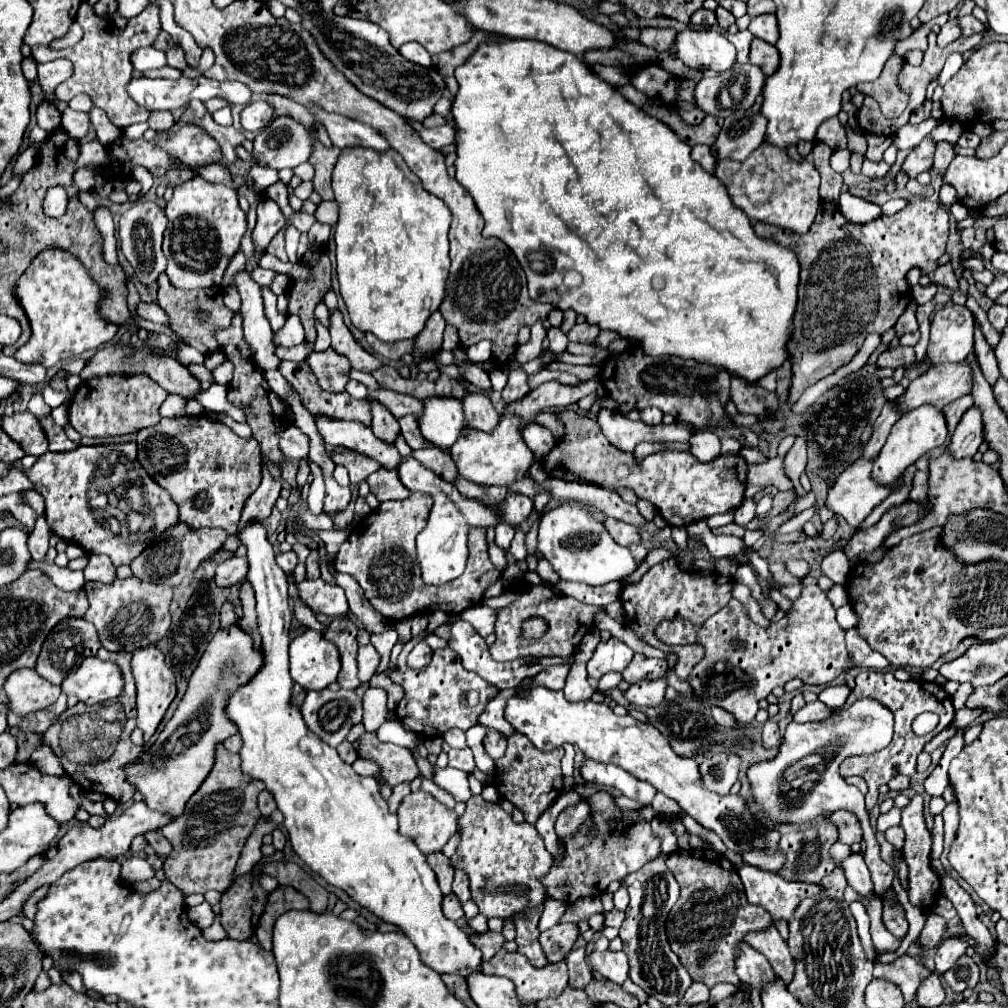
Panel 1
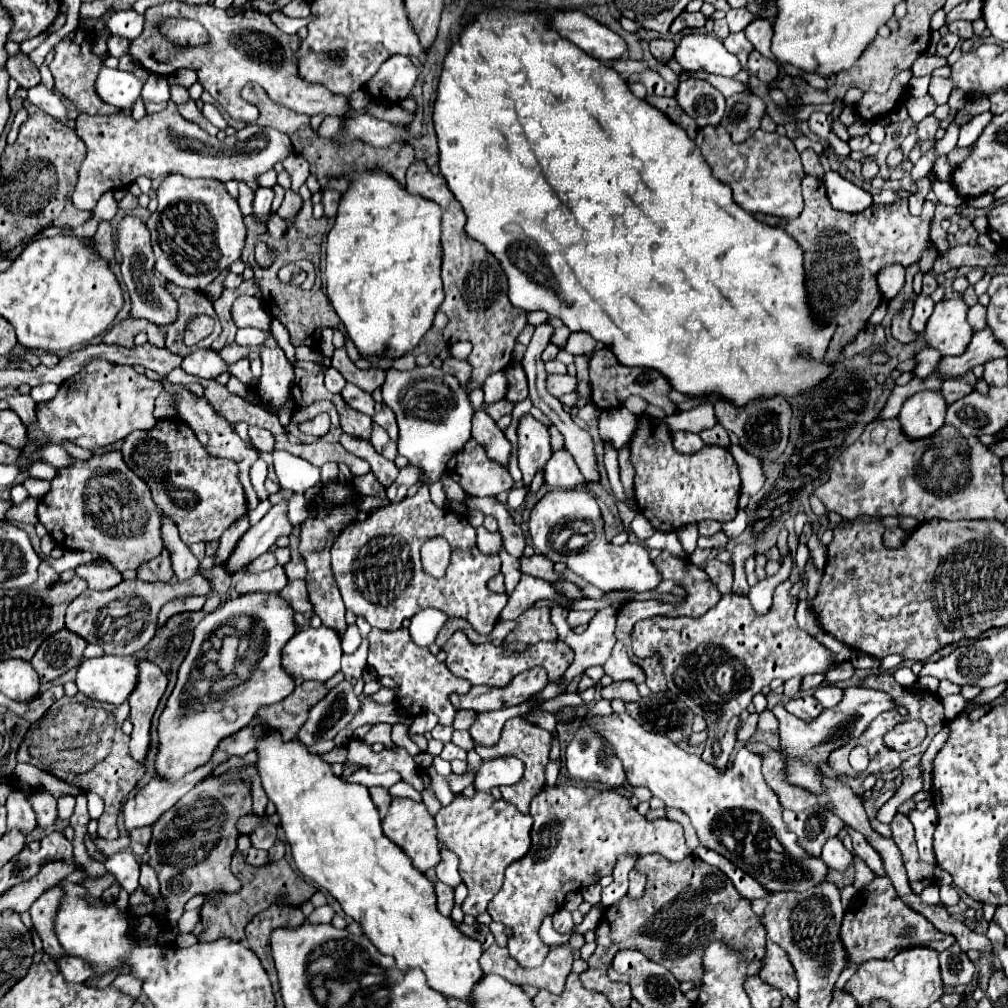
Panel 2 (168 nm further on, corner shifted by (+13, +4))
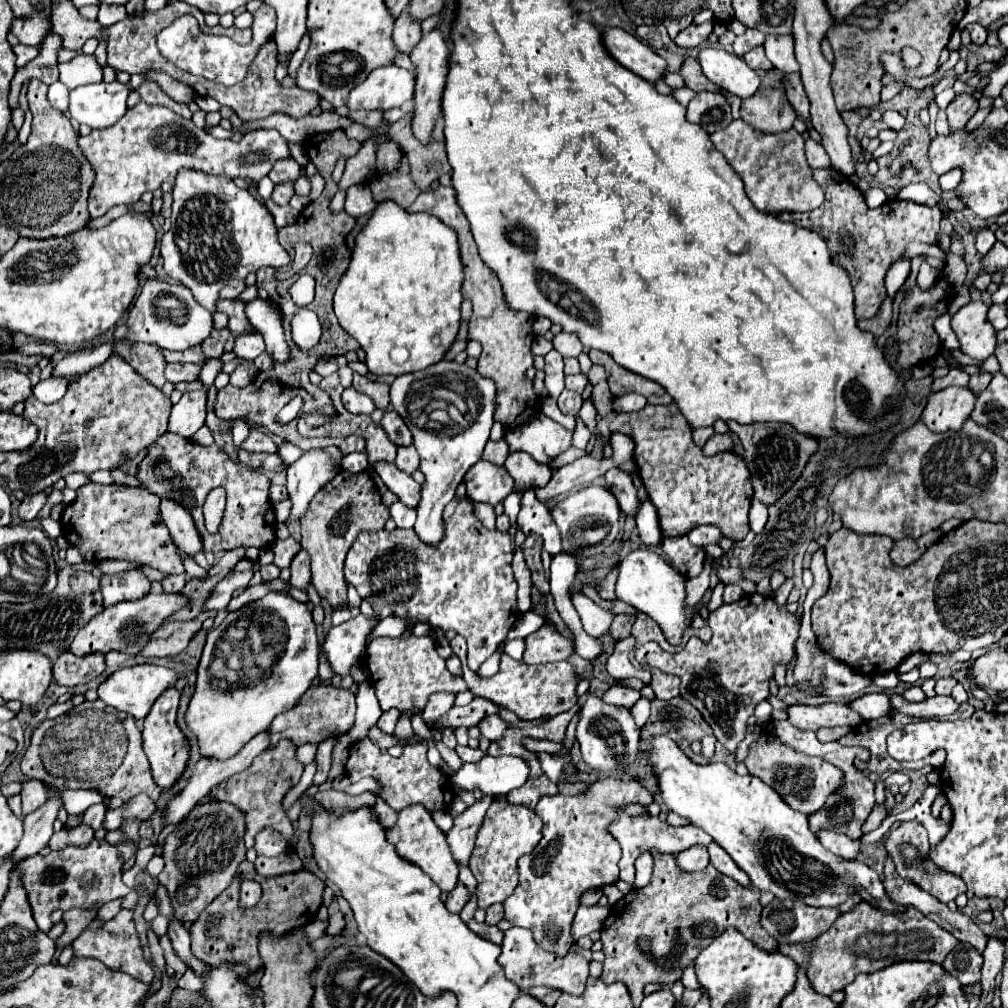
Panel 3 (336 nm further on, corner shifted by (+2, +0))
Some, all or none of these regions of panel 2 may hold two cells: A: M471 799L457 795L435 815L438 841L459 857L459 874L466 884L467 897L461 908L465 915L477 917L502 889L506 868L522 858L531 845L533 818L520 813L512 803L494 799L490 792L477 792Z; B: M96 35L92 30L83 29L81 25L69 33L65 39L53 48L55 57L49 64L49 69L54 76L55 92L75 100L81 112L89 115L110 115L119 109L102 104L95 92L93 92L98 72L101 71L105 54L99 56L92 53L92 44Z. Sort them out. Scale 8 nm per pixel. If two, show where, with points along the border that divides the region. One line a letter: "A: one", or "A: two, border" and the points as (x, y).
A: one
B: one

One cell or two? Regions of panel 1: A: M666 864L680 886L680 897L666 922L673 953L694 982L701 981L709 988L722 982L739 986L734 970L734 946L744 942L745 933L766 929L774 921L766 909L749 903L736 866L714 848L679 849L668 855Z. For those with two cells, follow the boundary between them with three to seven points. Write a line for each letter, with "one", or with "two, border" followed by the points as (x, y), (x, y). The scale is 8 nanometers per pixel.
A: one

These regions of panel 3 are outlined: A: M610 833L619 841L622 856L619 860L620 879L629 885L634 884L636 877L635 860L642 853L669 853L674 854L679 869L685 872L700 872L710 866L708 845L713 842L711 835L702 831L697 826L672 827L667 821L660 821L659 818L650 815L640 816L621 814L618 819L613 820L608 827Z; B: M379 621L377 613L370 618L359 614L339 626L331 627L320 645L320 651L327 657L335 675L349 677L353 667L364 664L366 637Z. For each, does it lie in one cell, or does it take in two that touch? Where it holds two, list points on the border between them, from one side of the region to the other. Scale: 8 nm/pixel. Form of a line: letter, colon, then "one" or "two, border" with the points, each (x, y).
A: two, border (707, 846), (696, 843), (674, 854)
B: one

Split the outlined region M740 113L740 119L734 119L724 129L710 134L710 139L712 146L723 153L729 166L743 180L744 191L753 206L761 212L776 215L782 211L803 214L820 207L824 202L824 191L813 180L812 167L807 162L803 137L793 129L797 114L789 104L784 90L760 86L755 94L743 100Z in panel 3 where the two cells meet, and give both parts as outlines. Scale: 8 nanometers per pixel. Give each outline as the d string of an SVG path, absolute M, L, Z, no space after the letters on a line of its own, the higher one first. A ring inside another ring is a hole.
M760 86L741 103L741 120L762 133L772 134L793 128L797 117L784 90Z
M734 119L724 129L710 134L710 139L712 146L723 153L729 166L741 177L747 197L759 211L776 215L782 211L803 214L823 204L824 191L813 180L803 137L795 129L767 134L741 119Z

